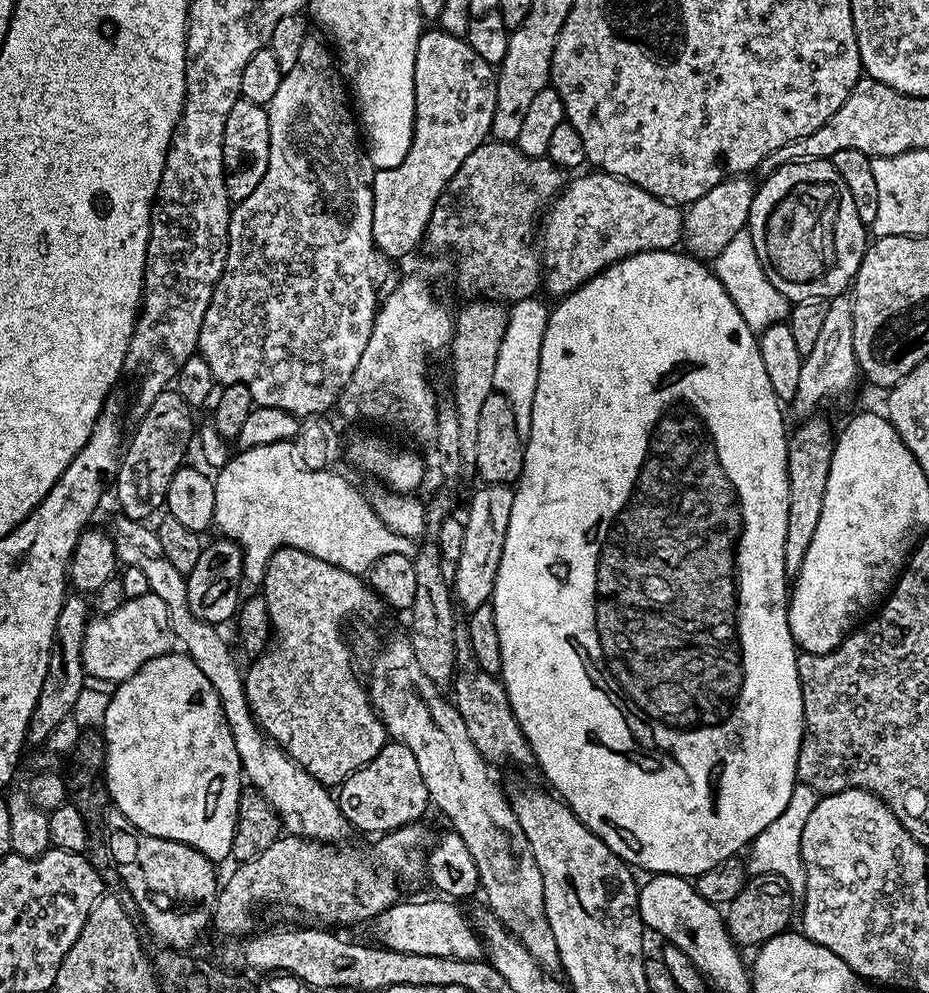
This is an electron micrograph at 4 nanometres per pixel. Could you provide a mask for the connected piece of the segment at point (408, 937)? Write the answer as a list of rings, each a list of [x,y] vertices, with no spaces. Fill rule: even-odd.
[[[407,898],[401,899],[394,906],[390,906],[381,916],[376,917],[374,921],[374,927],[380,931],[380,940],[379,943],[383,945],[385,948],[393,948],[394,950],[402,950],[406,954],[434,954],[438,958],[450,958],[453,956],[454,958],[462,958],[463,960],[479,960],[481,957],[485,955],[484,950],[484,941],[480,938],[480,933],[476,931],[473,921],[471,919],[468,920],[466,917],[460,913],[459,903],[453,902],[448,898],[436,898],[440,900],[407,900]]]

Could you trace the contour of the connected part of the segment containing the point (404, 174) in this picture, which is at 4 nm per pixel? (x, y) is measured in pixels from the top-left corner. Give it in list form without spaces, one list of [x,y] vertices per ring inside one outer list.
[[[439,30],[421,31],[414,58],[414,130],[410,150],[402,158],[402,166],[377,168],[372,174],[372,242],[384,256],[408,256],[425,239],[428,223],[436,203],[450,178],[458,174],[458,166],[489,139],[496,105],[497,73],[468,45],[467,39]]]

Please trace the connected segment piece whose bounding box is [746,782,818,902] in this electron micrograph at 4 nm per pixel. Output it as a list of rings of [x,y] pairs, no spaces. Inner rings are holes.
[[[798,782],[790,794],[790,802],[786,802],[786,810],[782,810],[782,814],[778,814],[778,818],[774,818],[774,822],[770,822],[770,826],[766,826],[766,830],[762,830],[762,834],[756,836],[746,856],[746,868],[752,876],[766,874],[781,876],[790,886],[792,899],[796,902],[803,901],[806,894],[806,870],[802,862],[802,830],[810,818],[810,813],[814,811],[817,799],[818,794],[813,788]]]

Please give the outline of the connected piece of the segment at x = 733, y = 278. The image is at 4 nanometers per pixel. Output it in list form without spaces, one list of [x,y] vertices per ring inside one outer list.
[[[746,230],[734,234],[734,238],[730,238],[726,247],[716,255],[714,275],[718,282],[722,282],[726,294],[730,294],[730,302],[738,306],[738,314],[742,314],[752,332],[759,334],[770,326],[787,321],[790,301],[778,286],[774,286],[774,282],[770,282],[770,278],[766,278],[766,270],[762,270],[762,262],[758,262],[758,250],[754,250],[754,238]]]

